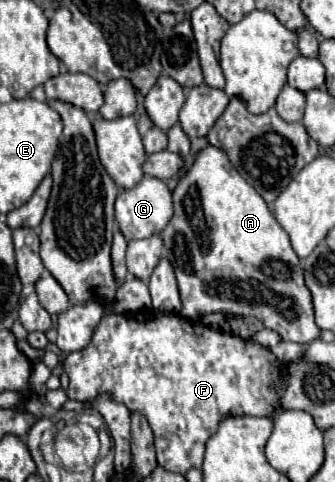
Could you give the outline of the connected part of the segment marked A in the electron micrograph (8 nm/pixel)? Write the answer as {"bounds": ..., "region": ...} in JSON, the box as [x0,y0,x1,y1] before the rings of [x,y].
{"bounds":[163,146,319,342],"region":[[[215,146],[203,148],[191,170],[179,180],[173,190],[175,214],[163,230],[163,256],[171,262],[179,294],[181,294],[181,316],[193,320],[195,314],[203,316],[209,312],[225,312],[233,316],[255,316],[265,328],[277,330],[283,340],[291,342],[313,342],[319,338],[319,328],[313,320],[313,306],[309,304],[309,288],[305,286],[303,270],[297,254],[289,244],[287,232],[269,212],[265,200],[249,186],[241,174],[231,166],[223,150]]]}

